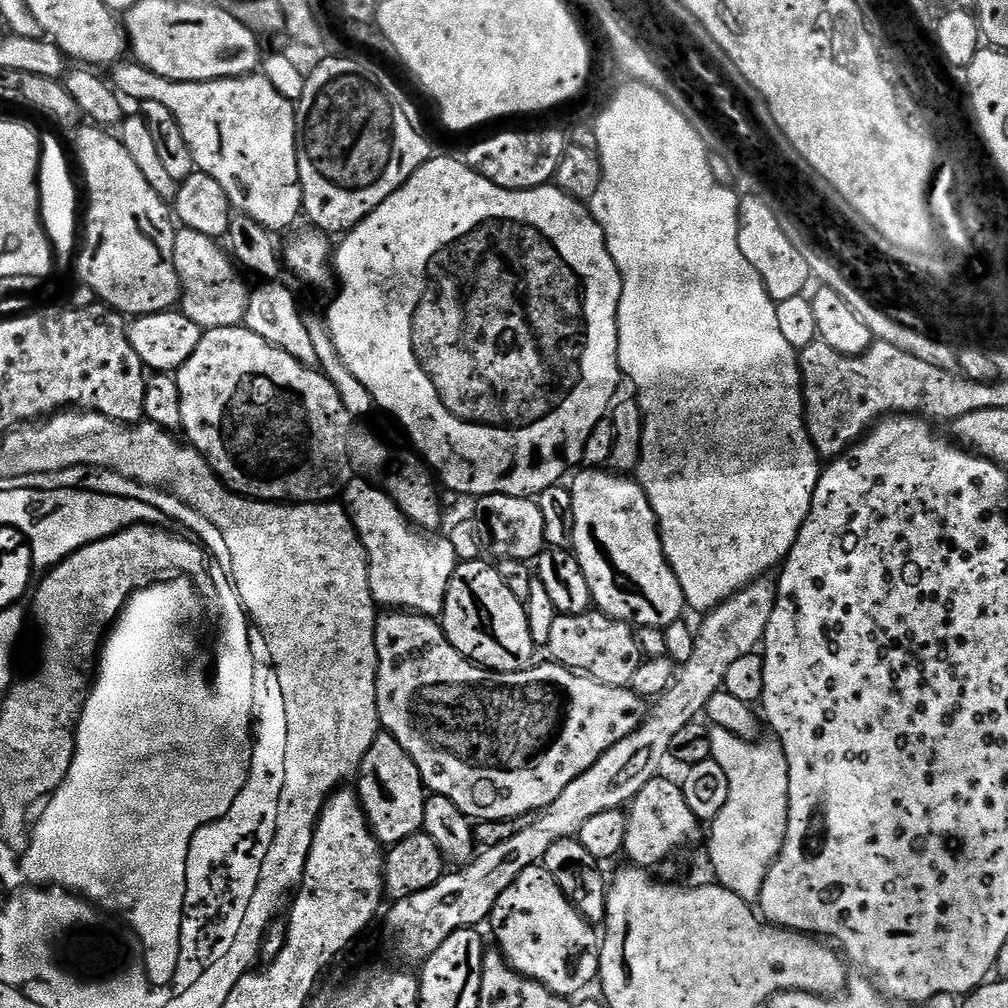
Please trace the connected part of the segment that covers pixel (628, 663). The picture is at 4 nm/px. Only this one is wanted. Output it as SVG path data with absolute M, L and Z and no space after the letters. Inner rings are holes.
M589 610L577 616L554 618L550 642L546 646L551 659L563 668L590 676L600 684L613 684L615 688L631 685L638 666L642 663L637 629L624 620L610 618L599 610Z

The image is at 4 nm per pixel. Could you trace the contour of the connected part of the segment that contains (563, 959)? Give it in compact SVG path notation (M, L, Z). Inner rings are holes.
M542 866L527 868L506 886L502 898L494 906L490 917L492 936L496 939L495 947L504 955L508 965L515 972L522 973L526 978L546 986L554 994L565 998L579 997L583 988L597 983L600 975L600 945L601 937L597 929L562 894L562 886L550 878L550 874Z

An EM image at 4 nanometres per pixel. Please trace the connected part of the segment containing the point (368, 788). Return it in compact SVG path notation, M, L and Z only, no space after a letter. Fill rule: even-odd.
M383 730L377 732L370 750L366 750L358 773L358 795L368 827L381 845L393 846L423 829L423 808L426 799L424 780L416 763L402 750L396 739Z

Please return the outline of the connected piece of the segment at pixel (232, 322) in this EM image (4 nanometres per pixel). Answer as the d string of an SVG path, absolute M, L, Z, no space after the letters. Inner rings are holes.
M181 227L172 240L170 259L180 274L180 291L182 293L182 311L190 322L194 322L201 330L209 328L239 328L244 323L248 312L250 285L240 277L241 269L234 263L233 257L219 247L217 241L206 234L198 234L198 230Z

